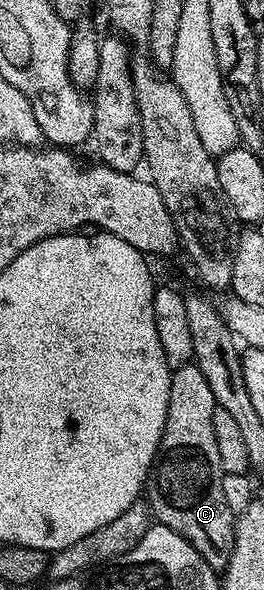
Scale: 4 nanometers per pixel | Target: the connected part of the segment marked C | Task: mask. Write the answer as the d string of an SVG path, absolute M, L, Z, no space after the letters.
M181 365L171 372L168 415L158 444L157 460L151 465L150 476L144 486L144 497L157 524L167 525L172 531L176 531L188 543L192 543L192 547L196 547L198 554L214 570L222 571L232 555L236 514L224 500L220 451L216 451L216 431L212 427L215 408L212 387L208 387L208 379L204 379L198 365Z

